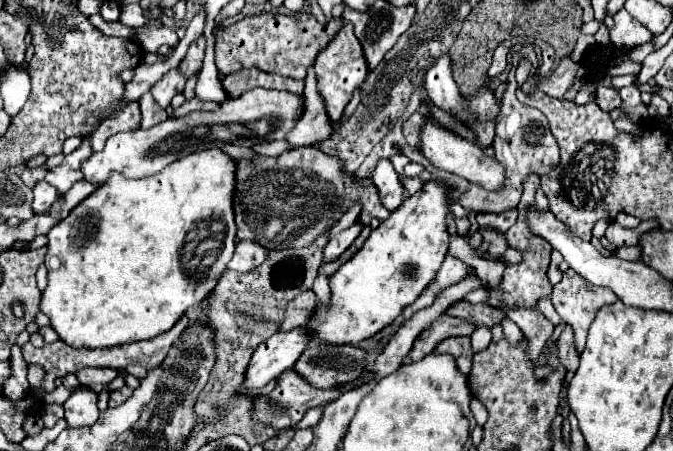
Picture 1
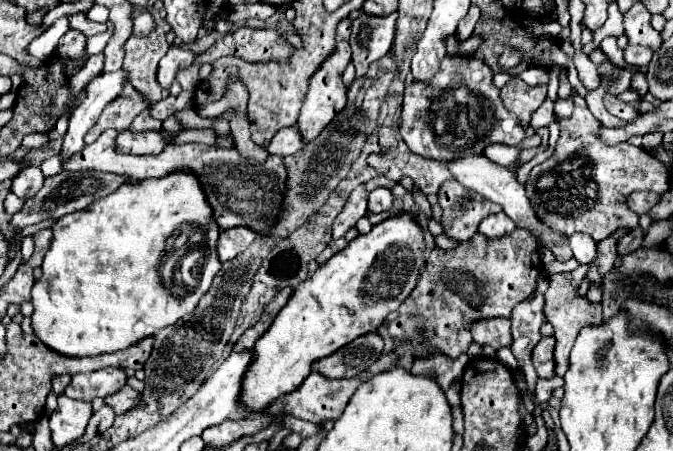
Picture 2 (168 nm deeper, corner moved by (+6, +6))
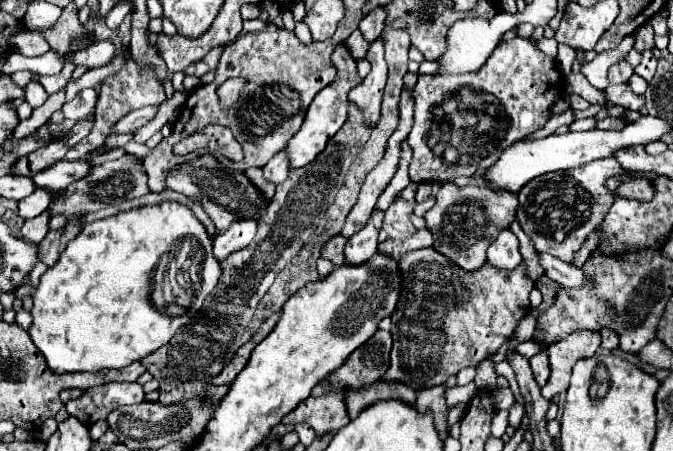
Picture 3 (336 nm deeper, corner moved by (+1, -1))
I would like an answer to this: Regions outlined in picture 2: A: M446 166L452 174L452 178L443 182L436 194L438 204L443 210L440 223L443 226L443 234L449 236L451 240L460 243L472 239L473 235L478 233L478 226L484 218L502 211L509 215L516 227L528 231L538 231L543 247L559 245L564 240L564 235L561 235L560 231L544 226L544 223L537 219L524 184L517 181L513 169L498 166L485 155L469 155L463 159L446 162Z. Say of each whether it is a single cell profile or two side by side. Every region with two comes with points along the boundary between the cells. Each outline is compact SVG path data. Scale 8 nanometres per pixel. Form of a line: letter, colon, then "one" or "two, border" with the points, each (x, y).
A: two, border (452, 177), (464, 188), (473, 190), (490, 201), (494, 201), (502, 210)

